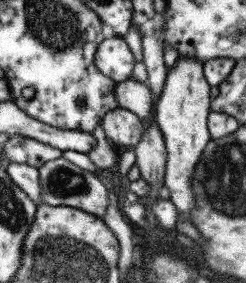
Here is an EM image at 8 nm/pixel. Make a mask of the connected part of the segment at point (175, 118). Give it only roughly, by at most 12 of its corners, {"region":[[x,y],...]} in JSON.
{"region":[[198,57],[167,69],[155,121],[164,188],[184,218],[211,139],[211,86]]}

